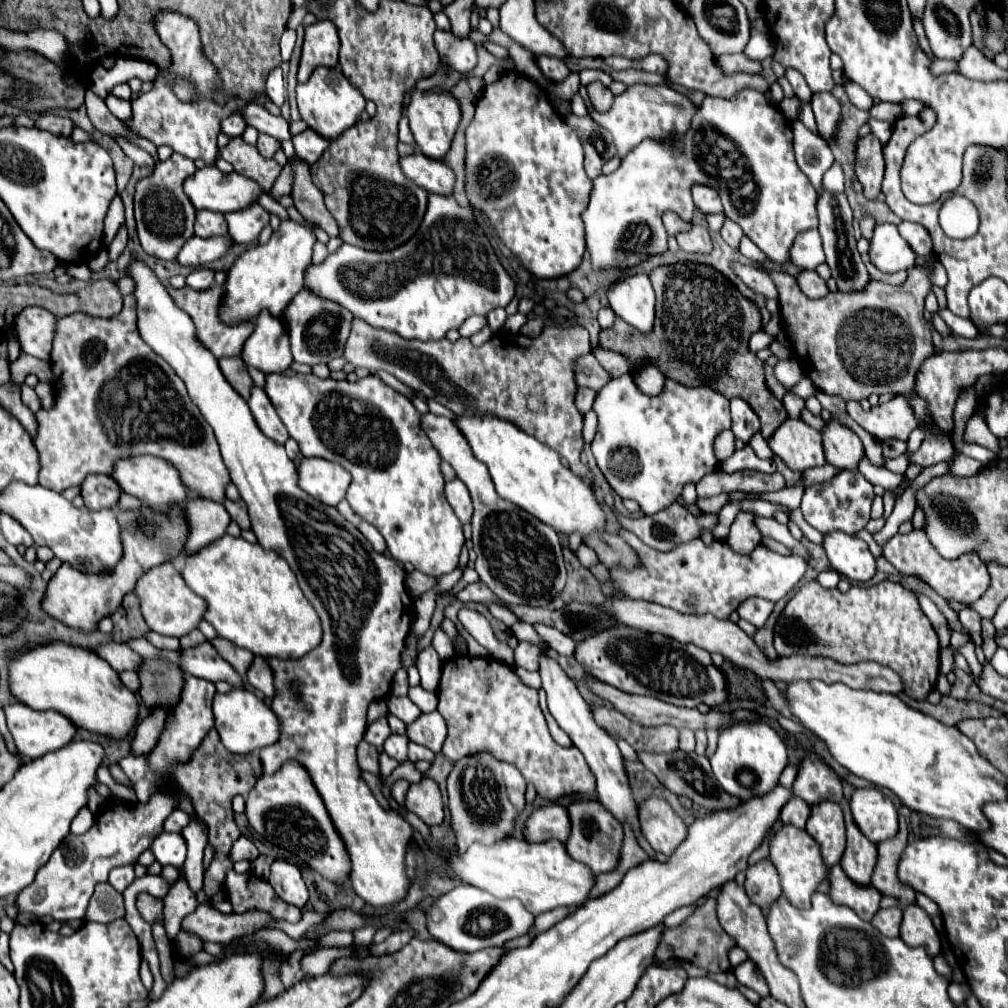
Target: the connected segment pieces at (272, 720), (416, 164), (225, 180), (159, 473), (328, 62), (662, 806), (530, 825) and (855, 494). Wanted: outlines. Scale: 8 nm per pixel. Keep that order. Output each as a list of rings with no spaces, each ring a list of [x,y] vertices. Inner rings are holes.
[[[229,690],[227,694],[217,694],[213,698],[213,716],[215,728],[221,736],[223,746],[235,754],[249,754],[257,748],[269,746],[279,738],[279,720],[269,706],[265,706],[253,692],[249,690]]]
[[[415,152],[415,154],[399,158],[399,166],[409,180],[413,180],[417,186],[425,188],[427,192],[449,196],[453,190],[455,174],[441,160],[433,160],[421,152]]]
[[[215,166],[195,170],[195,174],[183,182],[183,190],[195,210],[213,210],[221,214],[249,206],[263,192],[257,182],[237,172],[223,174]]]
[[[149,454],[117,460],[111,476],[119,482],[123,492],[133,494],[141,500],[147,500],[147,504],[155,506],[155,508],[167,508],[171,504],[183,504],[187,498],[185,484],[181,484],[181,474],[177,474],[177,470],[173,470],[173,466],[167,466],[167,462],[161,462],[161,458],[153,458]]]
[[[317,20],[315,24],[305,28],[305,42],[297,80],[307,82],[317,66],[327,68],[337,66],[337,56],[339,56],[339,36],[333,22]]]
[[[649,796],[639,804],[641,830],[653,850],[669,856],[687,836],[685,822],[659,796]]]
[[[559,804],[537,808],[525,826],[525,838],[529,842],[545,842],[557,838],[565,842],[569,838],[569,812]]]
[[[839,470],[837,478],[805,488],[801,512],[805,520],[819,532],[831,532],[829,528],[843,528],[847,534],[857,534],[871,520],[869,514],[873,498],[875,498],[873,484],[859,470]]]

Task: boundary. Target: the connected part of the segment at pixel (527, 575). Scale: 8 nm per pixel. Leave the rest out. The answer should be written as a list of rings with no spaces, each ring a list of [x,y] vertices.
[[[429,412],[423,416],[423,430],[429,434],[441,458],[453,466],[457,478],[469,488],[473,500],[473,550],[477,554],[475,570],[479,580],[509,604],[547,608],[549,602],[561,594],[567,578],[559,534],[543,522],[537,522],[531,514],[525,514],[519,506],[505,502],[493,490],[485,464],[473,458],[469,442],[461,438],[461,432],[451,420]]]

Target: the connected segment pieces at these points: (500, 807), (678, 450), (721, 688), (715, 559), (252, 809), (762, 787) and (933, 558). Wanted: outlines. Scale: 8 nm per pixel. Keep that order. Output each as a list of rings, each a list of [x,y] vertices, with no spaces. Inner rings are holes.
[[[489,754],[469,756],[459,760],[447,778],[447,804],[455,846],[461,852],[475,842],[495,844],[513,832],[515,818],[525,808],[525,780],[515,766],[497,762]]]
[[[629,374],[621,376],[619,382],[611,380],[597,392],[593,412],[597,414],[597,432],[591,442],[591,450],[597,466],[601,468],[611,488],[621,498],[637,500],[645,514],[655,514],[673,504],[687,482],[697,484],[703,476],[717,470],[719,464],[715,458],[713,442],[721,430],[731,428],[729,398],[709,386],[685,386],[681,382],[673,382],[671,378],[665,378],[665,386],[659,396],[643,394]]]
[[[619,624],[579,642],[575,658],[585,672],[629,694],[655,696],[663,702],[687,708],[697,708],[699,704],[719,706],[727,700],[725,676],[711,662],[709,652],[693,644],[681,644],[673,638],[665,638],[663,634],[647,634]]]
[[[621,530],[619,534],[627,544],[635,548],[643,566],[629,572],[625,568],[613,568],[611,570],[613,584],[619,590],[623,590],[625,596],[629,598],[669,606],[685,614],[709,612],[715,618],[729,618],[729,614],[751,596],[777,602],[803,578],[807,570],[807,562],[803,558],[795,554],[781,556],[777,552],[767,550],[765,546],[757,546],[749,556],[741,556],[721,540],[715,539],[711,546],[705,546],[701,540],[693,540],[689,544],[677,546],[677,550],[659,552],[645,546],[629,530]]]
[[[285,762],[277,774],[261,774],[247,794],[245,814],[257,834],[299,856],[329,882],[345,884],[349,880],[349,854],[345,854],[345,842],[337,838],[325,802],[321,802],[321,794],[317,794],[309,772],[301,768],[299,762]]]
[[[761,720],[739,722],[725,728],[719,736],[717,750],[711,756],[711,768],[721,788],[741,800],[749,800],[773,790],[785,766],[787,766],[787,748],[783,738]]]
[[[917,528],[909,534],[895,534],[885,546],[883,546],[883,556],[901,572],[907,576],[921,576],[923,582],[927,582],[939,596],[943,596],[947,602],[949,600],[957,600],[957,602],[965,602],[965,604],[973,604],[975,600],[979,600],[985,590],[989,588],[989,572],[985,568],[985,564],[981,562],[977,552],[969,552],[963,554],[961,558],[955,560],[945,560],[941,558],[941,554],[937,554],[935,546],[929,542],[925,528]]]

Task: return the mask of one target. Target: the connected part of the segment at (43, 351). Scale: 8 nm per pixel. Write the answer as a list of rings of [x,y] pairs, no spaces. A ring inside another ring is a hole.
[[[27,306],[25,310],[21,310],[15,326],[21,350],[35,358],[49,360],[51,342],[55,334],[55,320],[57,318],[51,312],[39,306]]]

